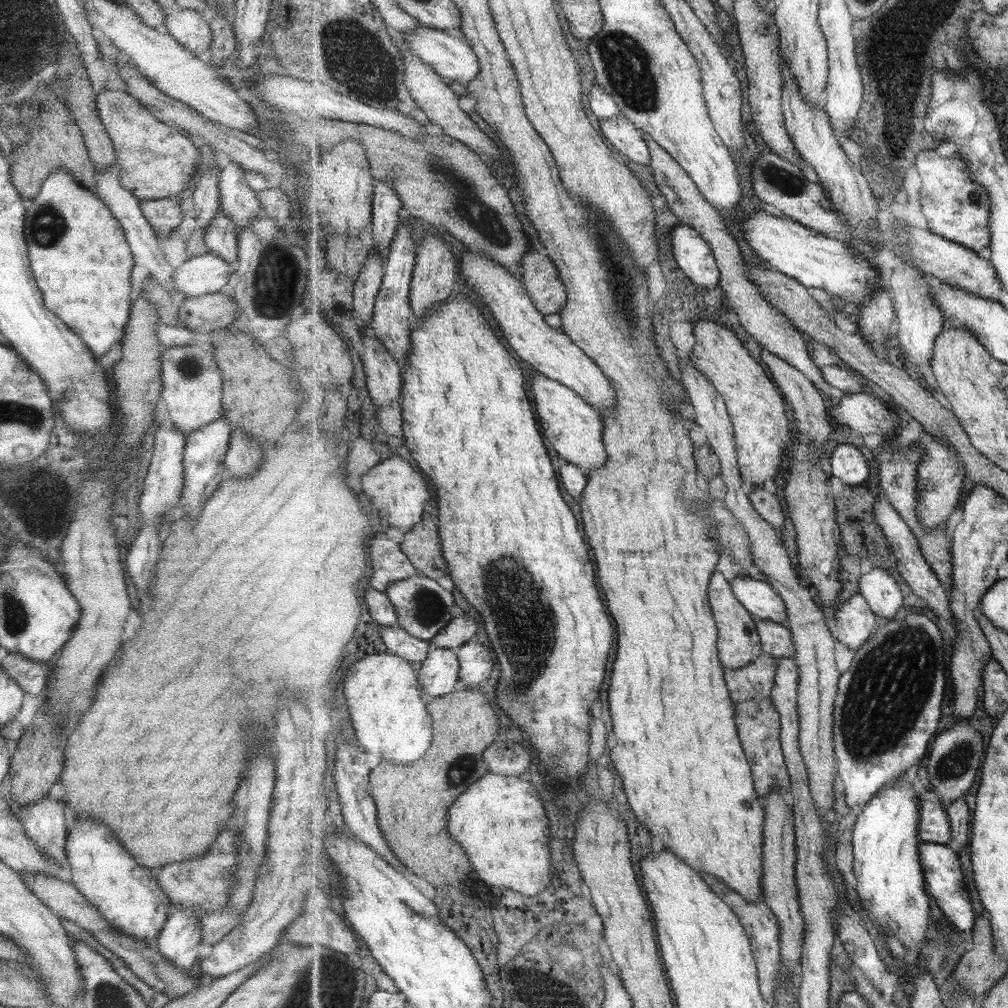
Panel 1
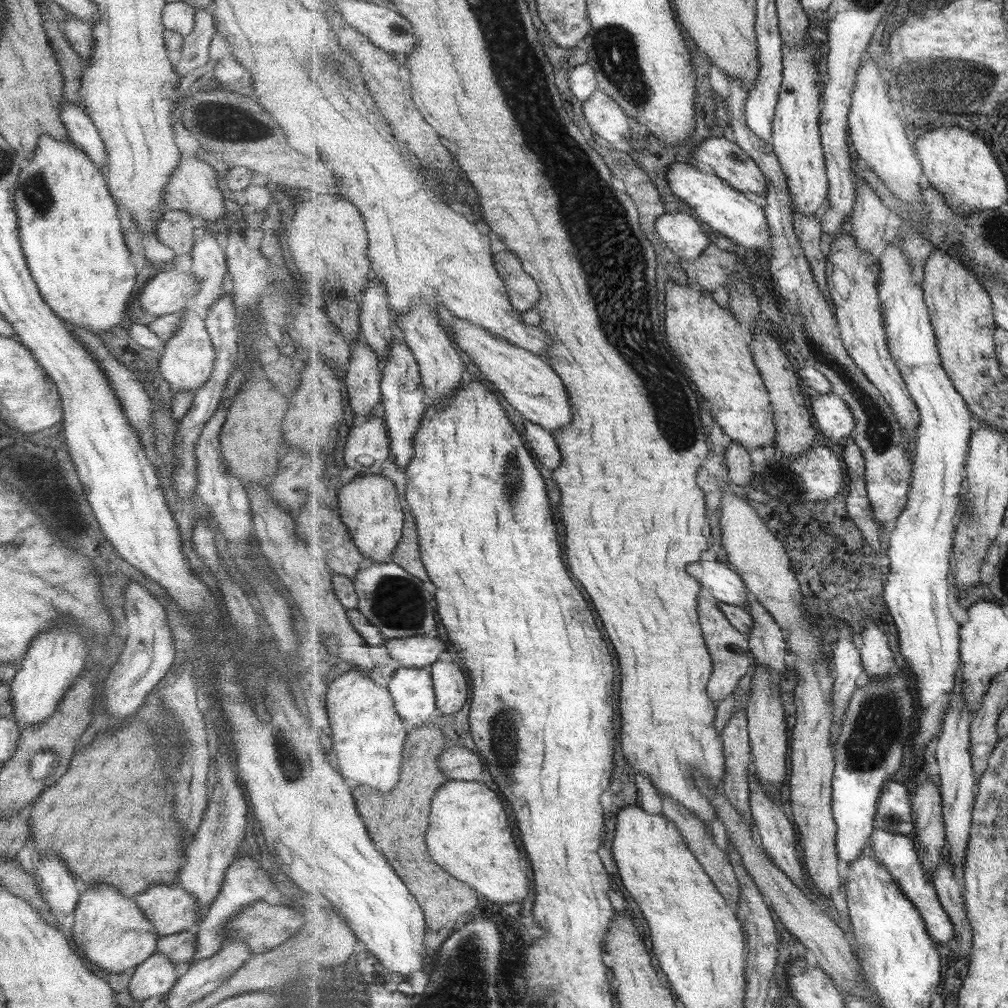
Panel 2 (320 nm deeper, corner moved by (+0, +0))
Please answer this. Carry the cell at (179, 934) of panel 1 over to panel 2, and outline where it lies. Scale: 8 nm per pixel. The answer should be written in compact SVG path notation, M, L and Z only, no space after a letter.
M158 952L149 955L130 971L127 992L132 1000L137 1002L153 996L166 996L175 982L174 965Z

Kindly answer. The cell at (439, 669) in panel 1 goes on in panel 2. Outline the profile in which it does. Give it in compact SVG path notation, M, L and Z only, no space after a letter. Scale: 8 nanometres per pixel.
M399 667L388 683L399 716L413 727L423 727L438 714L430 668Z

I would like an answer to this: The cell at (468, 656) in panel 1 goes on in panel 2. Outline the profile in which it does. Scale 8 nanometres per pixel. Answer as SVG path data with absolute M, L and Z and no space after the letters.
M457 660L451 664L437 662L430 665L436 692L438 713L453 715L459 712L469 700L469 677L463 668L457 666Z

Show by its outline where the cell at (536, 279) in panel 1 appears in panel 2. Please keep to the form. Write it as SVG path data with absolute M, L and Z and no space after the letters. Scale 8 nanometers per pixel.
M510 251L494 255L495 266L508 285L508 295L515 310L525 312L541 300L541 289L537 281L523 268L521 259Z

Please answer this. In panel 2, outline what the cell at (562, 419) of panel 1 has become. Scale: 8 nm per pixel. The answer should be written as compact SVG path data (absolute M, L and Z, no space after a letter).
M458 318L452 322L451 332L454 332L456 344L473 358L483 376L523 416L523 436L539 462L551 471L555 470L563 456L553 433L573 420L570 396L559 373L543 356L529 352L473 321Z

